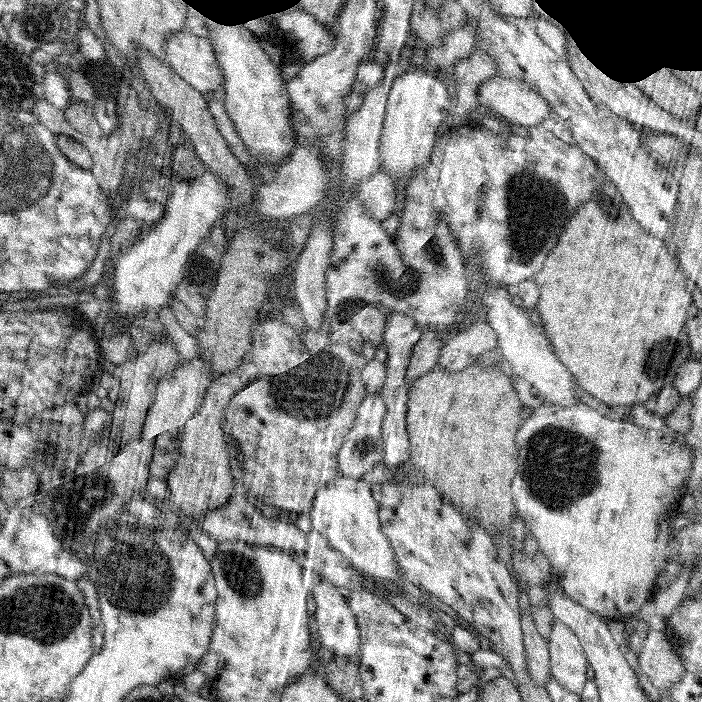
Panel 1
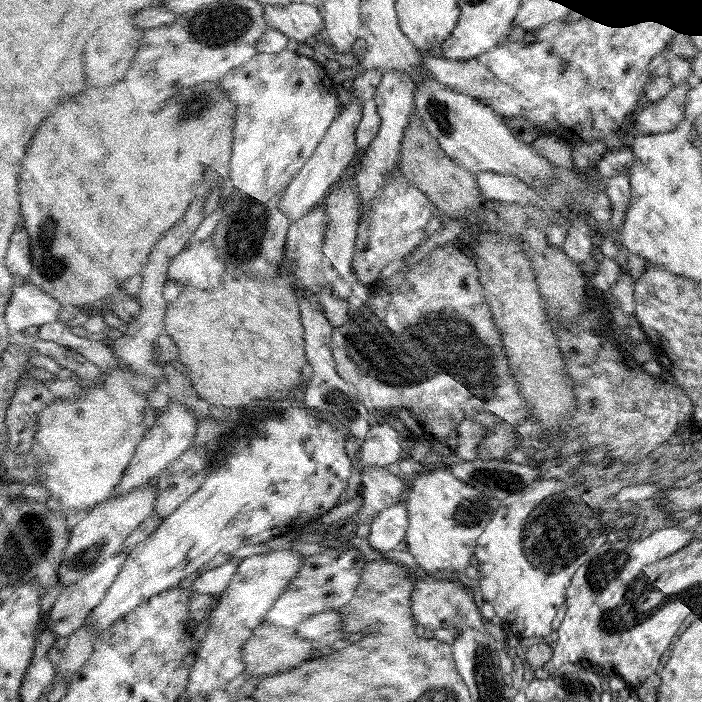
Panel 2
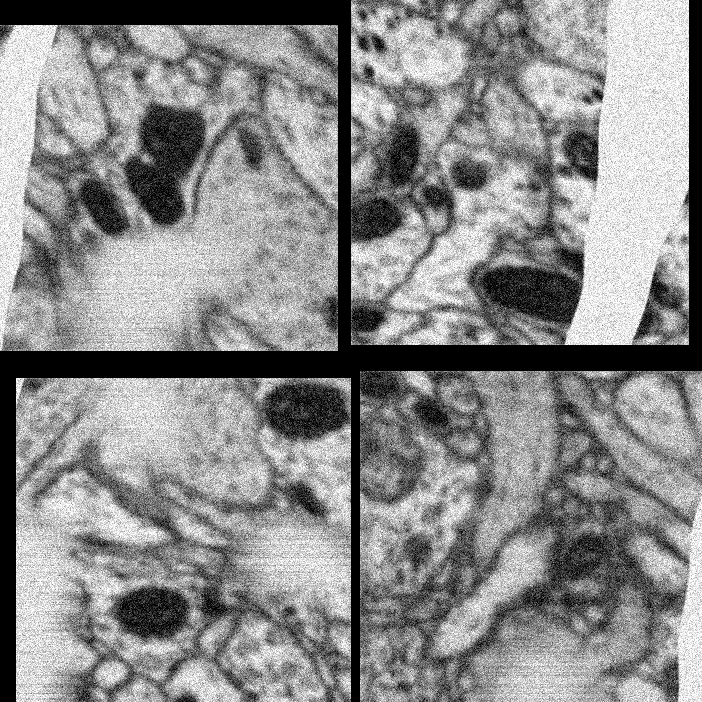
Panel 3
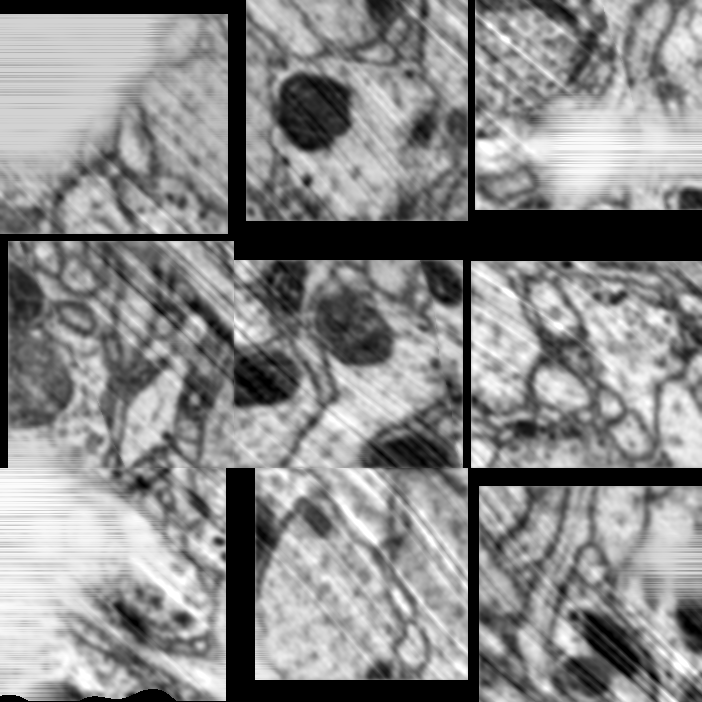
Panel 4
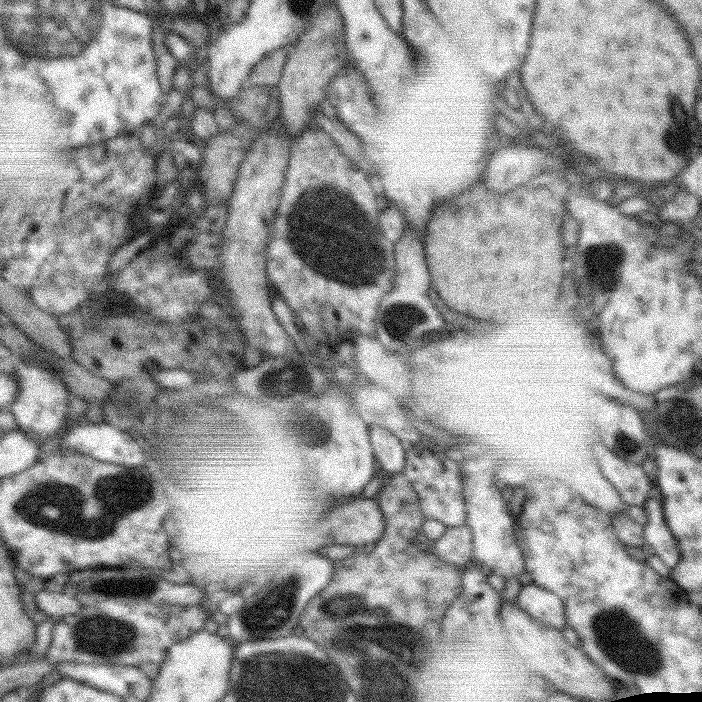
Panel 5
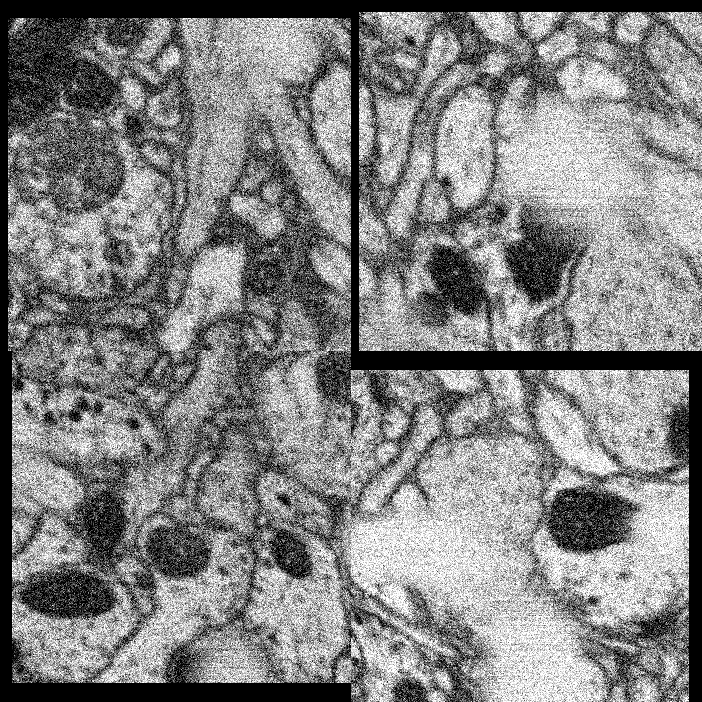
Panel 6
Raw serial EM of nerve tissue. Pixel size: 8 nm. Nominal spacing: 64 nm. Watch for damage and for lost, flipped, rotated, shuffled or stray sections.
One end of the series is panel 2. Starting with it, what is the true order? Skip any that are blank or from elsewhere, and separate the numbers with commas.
2, 5, 1, 4, 6, 3

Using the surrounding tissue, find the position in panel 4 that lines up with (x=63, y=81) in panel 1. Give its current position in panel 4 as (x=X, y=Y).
(x=53, y=246)

